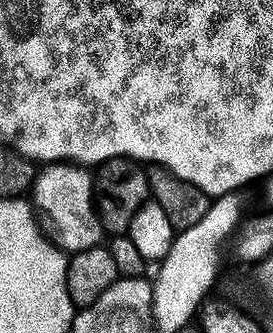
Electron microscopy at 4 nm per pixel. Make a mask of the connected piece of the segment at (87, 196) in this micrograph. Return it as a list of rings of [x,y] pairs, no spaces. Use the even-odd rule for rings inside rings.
[[[47,163],[35,174],[35,184],[29,193],[33,208],[37,214],[39,228],[42,229],[47,240],[64,253],[80,253],[100,244],[105,237],[105,230],[100,222],[99,214],[95,207],[95,182],[90,168],[78,163]]]

